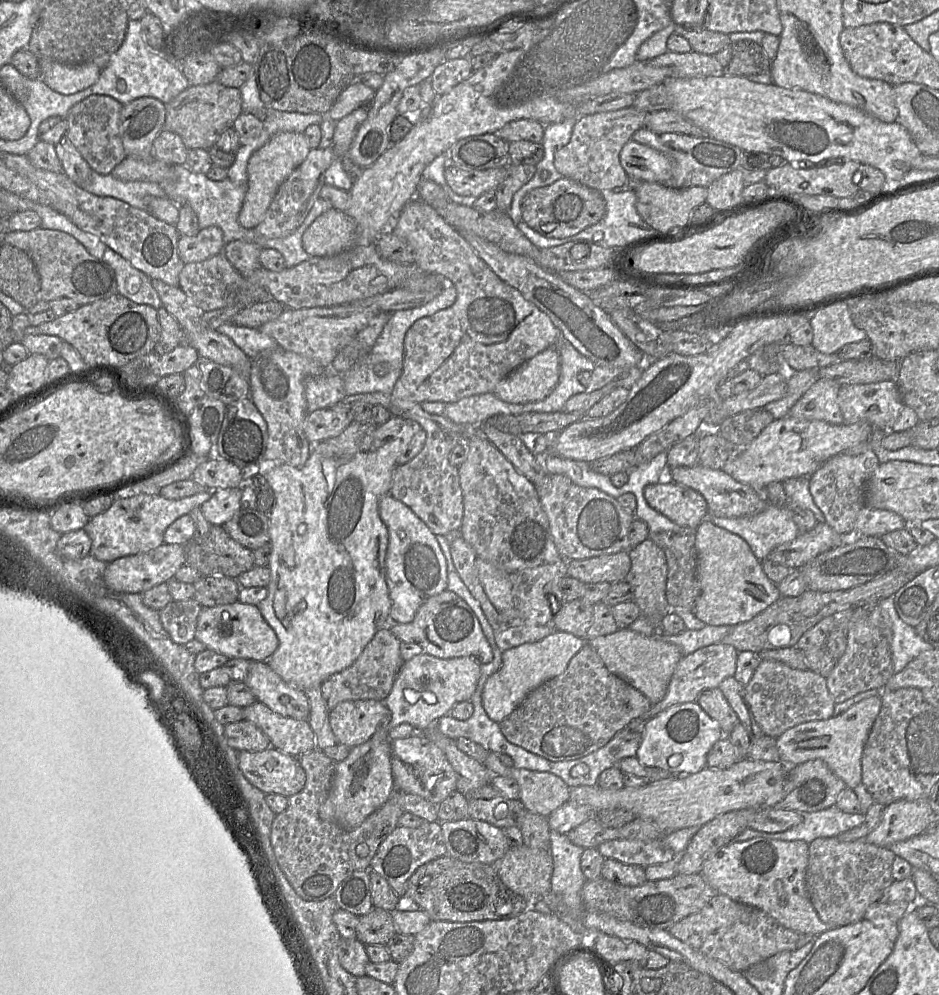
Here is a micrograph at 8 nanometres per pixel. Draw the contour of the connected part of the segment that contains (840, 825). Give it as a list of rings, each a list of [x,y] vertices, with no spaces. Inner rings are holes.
[[[836,805],[823,810],[802,814],[802,822],[788,830],[767,833],[748,828],[742,831],[735,838],[735,841],[762,837],[784,841],[803,840],[809,844],[817,838],[837,837],[841,833],[858,827],[865,819],[862,813],[848,814],[838,809]]]

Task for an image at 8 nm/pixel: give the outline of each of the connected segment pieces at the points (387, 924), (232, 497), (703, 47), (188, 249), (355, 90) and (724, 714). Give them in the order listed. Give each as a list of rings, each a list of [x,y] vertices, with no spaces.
[[[373,908],[365,915],[358,916],[356,939],[364,945],[386,945],[397,933],[392,913]]]
[[[225,488],[212,491],[210,499],[200,508],[211,525],[223,526],[241,509],[242,488]]]
[[[676,25],[674,33],[687,39],[692,51],[706,55],[714,55],[732,43],[728,34],[710,31],[705,27],[685,28]]]
[[[216,226],[199,230],[194,236],[179,236],[178,254],[186,263],[201,262],[222,253],[223,232]]]
[[[356,80],[340,94],[330,109],[329,116],[337,122],[348,116],[355,109],[369,105],[374,99],[375,94],[375,90]]]
[[[719,688],[704,690],[696,702],[712,719],[719,723],[724,736],[740,723],[737,714]]]

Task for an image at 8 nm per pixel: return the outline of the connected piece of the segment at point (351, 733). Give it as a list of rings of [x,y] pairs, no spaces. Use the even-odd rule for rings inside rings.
[[[342,701],[329,712],[330,727],[338,744],[353,748],[373,736],[387,713],[384,701]]]

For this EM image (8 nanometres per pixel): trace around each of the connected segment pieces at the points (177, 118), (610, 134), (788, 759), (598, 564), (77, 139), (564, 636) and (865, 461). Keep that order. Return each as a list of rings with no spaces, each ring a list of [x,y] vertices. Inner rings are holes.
[[[218,81],[204,85],[190,85],[168,104],[163,129],[178,134],[188,150],[209,150],[221,133],[232,127],[236,118],[242,113],[242,96],[240,89],[226,87]]]
[[[628,107],[579,117],[568,144],[556,151],[554,167],[564,178],[597,191],[622,186],[626,183],[627,174],[620,163],[620,151],[632,135],[644,127],[647,113],[635,107]]]
[[[880,696],[866,698],[838,716],[826,720],[798,724],[776,738],[780,761],[796,766],[813,759],[821,759],[830,770],[854,789],[862,783],[861,758],[871,728],[881,709]]]
[[[627,550],[615,554],[606,554],[582,560],[570,560],[567,575],[587,583],[607,582],[614,584],[625,581],[631,568],[631,560]]]
[[[91,95],[74,105],[66,117],[66,137],[98,174],[110,174],[127,157],[119,128],[122,107],[123,105],[111,96]]]
[[[555,630],[538,642],[525,643],[503,651],[501,667],[488,677],[482,691],[482,705],[488,717],[497,723],[503,721],[532,690],[563,673],[585,643],[584,638]]]
[[[872,449],[855,456],[840,453],[831,457],[809,476],[809,489],[813,500],[822,511],[825,522],[837,533],[843,535],[855,531],[857,515],[866,506],[866,483],[879,464]]]

